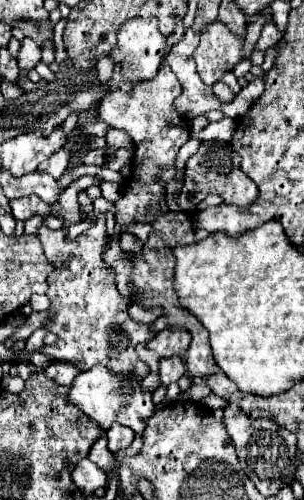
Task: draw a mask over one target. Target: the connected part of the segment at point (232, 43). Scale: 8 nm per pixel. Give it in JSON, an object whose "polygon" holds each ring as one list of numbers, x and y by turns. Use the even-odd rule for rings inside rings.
{"polygon":[[213,21,201,31,201,43,193,53,197,71,207,85,213,85,221,75,231,71,243,59,245,35,235,35,223,21]]}

